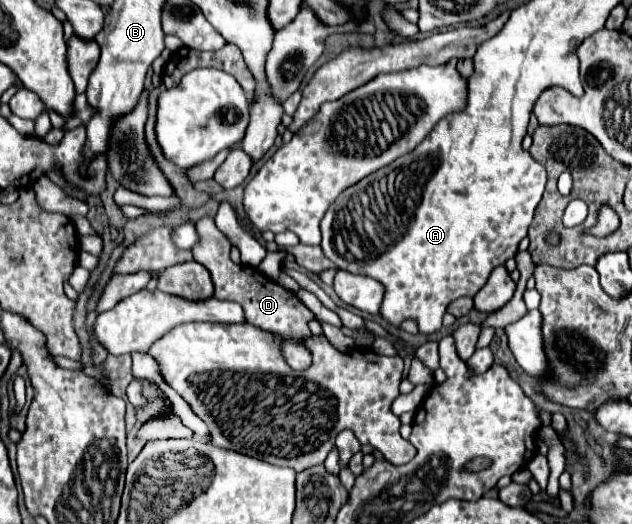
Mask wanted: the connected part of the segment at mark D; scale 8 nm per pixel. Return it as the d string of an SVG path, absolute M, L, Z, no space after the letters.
M202 217L196 223L196 227L198 227L198 235L202 235L202 243L198 243L198 247L194 247L192 255L194 255L194 261L198 261L200 265L204 265L210 271L212 281L214 281L214 297L240 303L246 311L246 319L250 325L280 333L286 339L284 355L286 355L286 361L290 363L290 367L296 367L298 371L308 369L312 365L312 355L302 345L302 339L310 335L308 321L314 319L314 313L292 291L286 291L284 287L280 287L266 275L262 275L258 269L232 263L230 241L216 227L214 217Z

